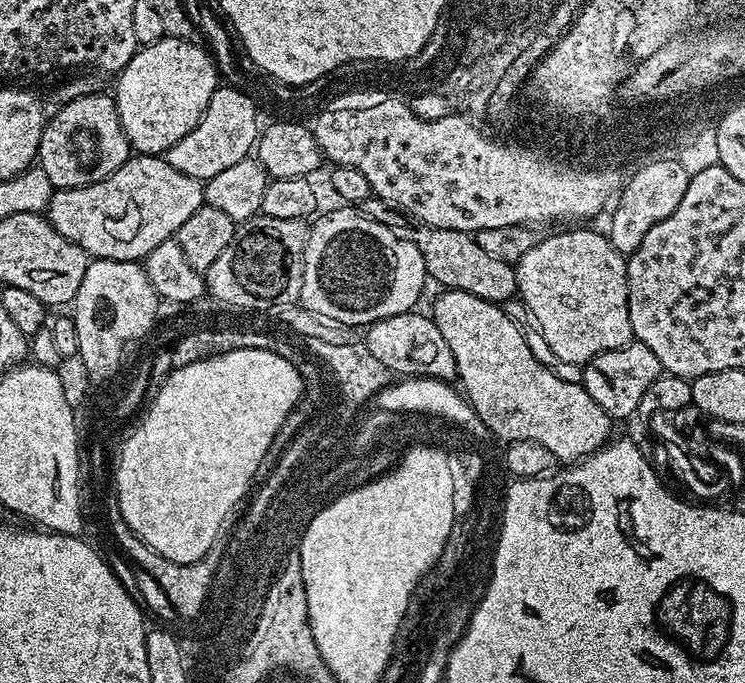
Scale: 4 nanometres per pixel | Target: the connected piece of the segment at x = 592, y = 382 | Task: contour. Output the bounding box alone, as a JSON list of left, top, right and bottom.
[583,342,662,418]

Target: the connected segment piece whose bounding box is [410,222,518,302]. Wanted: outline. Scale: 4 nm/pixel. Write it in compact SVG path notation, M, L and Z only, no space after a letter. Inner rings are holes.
M419 222L411 225L410 239L418 246L422 254L425 273L432 276L444 290L457 292L469 292L483 300L493 302L505 302L518 292L516 283L516 270L511 263L502 258L491 257L478 246L474 235L458 230L446 230L445 228L432 228L429 224Z

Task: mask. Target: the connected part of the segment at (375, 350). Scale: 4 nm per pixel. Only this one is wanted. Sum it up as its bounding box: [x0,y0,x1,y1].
[366,310,457,382]

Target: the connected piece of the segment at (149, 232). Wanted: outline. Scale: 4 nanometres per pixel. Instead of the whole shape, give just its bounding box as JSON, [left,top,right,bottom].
[46,154,205,262]

